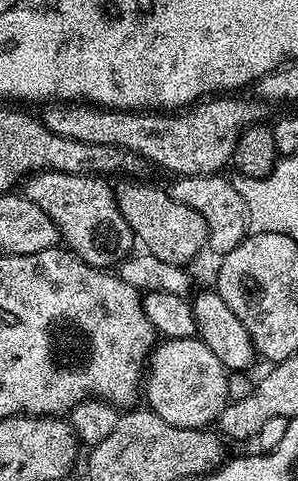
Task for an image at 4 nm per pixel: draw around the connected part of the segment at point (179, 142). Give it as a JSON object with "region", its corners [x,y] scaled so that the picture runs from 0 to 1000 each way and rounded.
{"region":[[[715,200],[698,208],[678,208],[631,225],[611,225],[591,233],[517,233],[507,229],[356,229],[346,220],[315,220],[282,212],[181,210],[154,218],[131,243],[171,274],[198,283],[225,283],[252,291],[292,291],[292,299],[372,299],[416,312],[436,312],[443,320],[463,320],[490,339],[517,337],[554,353],[570,353],[570,364],[611,362],[738,362],[782,335],[789,299],[802,291],[809,272],[826,262],[846,262],[856,254],[879,252],[879,214],[805,212],[795,200]]]}

